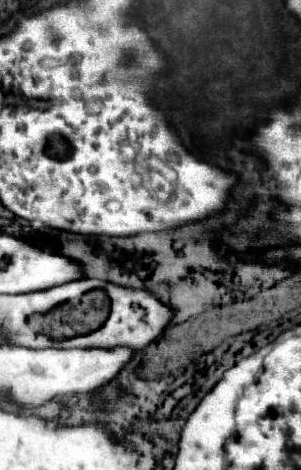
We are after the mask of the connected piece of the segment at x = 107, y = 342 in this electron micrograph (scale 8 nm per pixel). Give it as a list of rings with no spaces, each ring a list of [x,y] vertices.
[[[98,280],[98,284],[104,284],[102,290],[106,290],[106,294],[110,298],[110,316],[102,324],[104,334],[100,336],[100,342],[94,344],[94,348],[112,350],[112,348],[124,346],[130,350],[142,350],[152,340],[156,340],[162,334],[162,330],[168,326],[168,322],[172,318],[172,310],[168,306],[164,306],[160,300],[156,300],[150,292],[132,290],[132,288],[124,288],[124,286],[116,286],[116,284],[106,284],[100,280]]]

